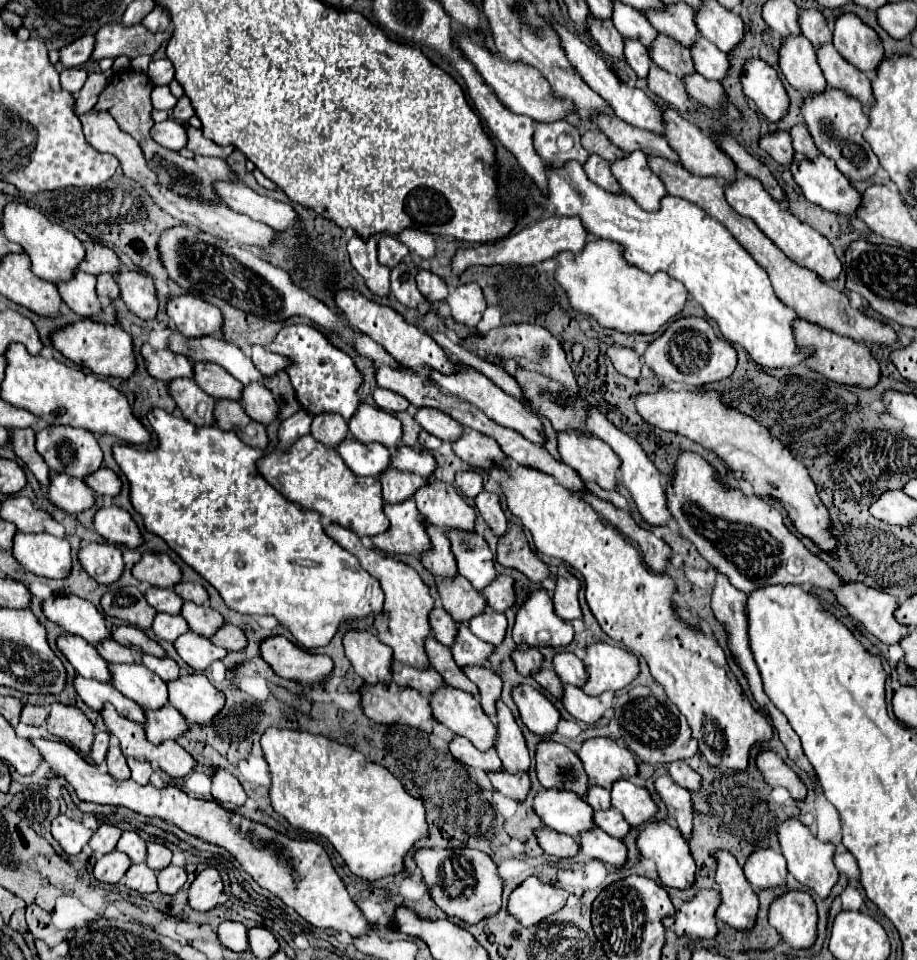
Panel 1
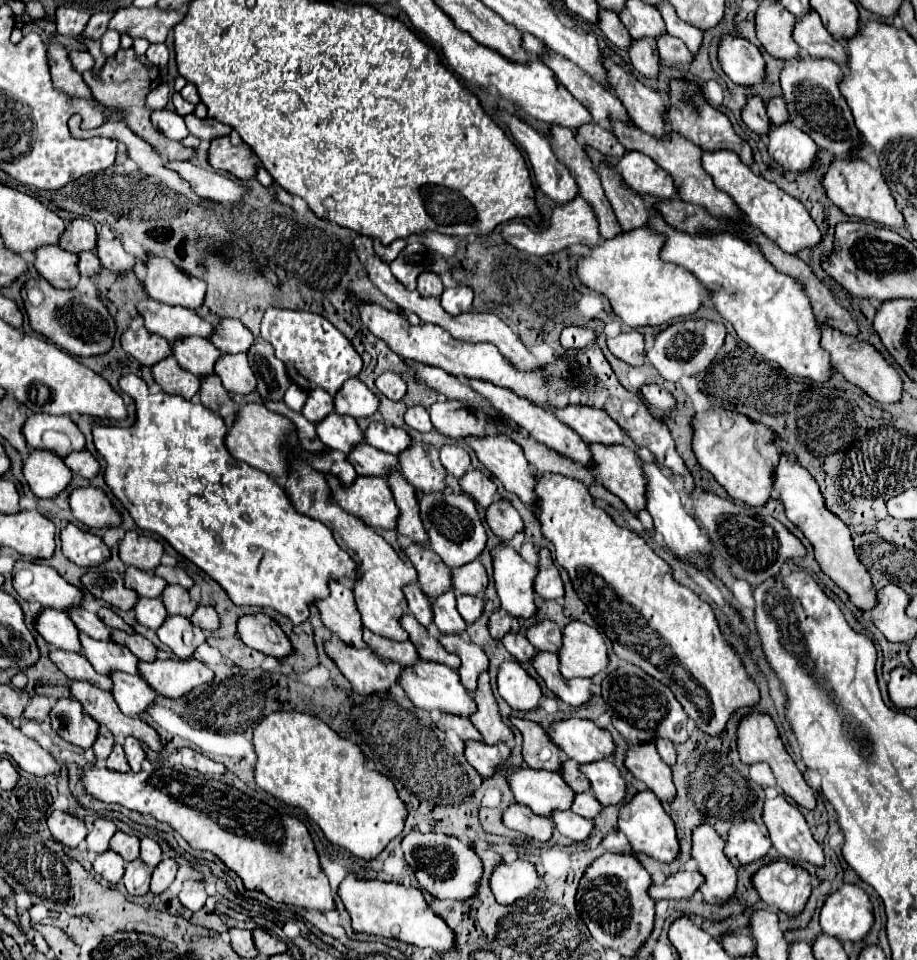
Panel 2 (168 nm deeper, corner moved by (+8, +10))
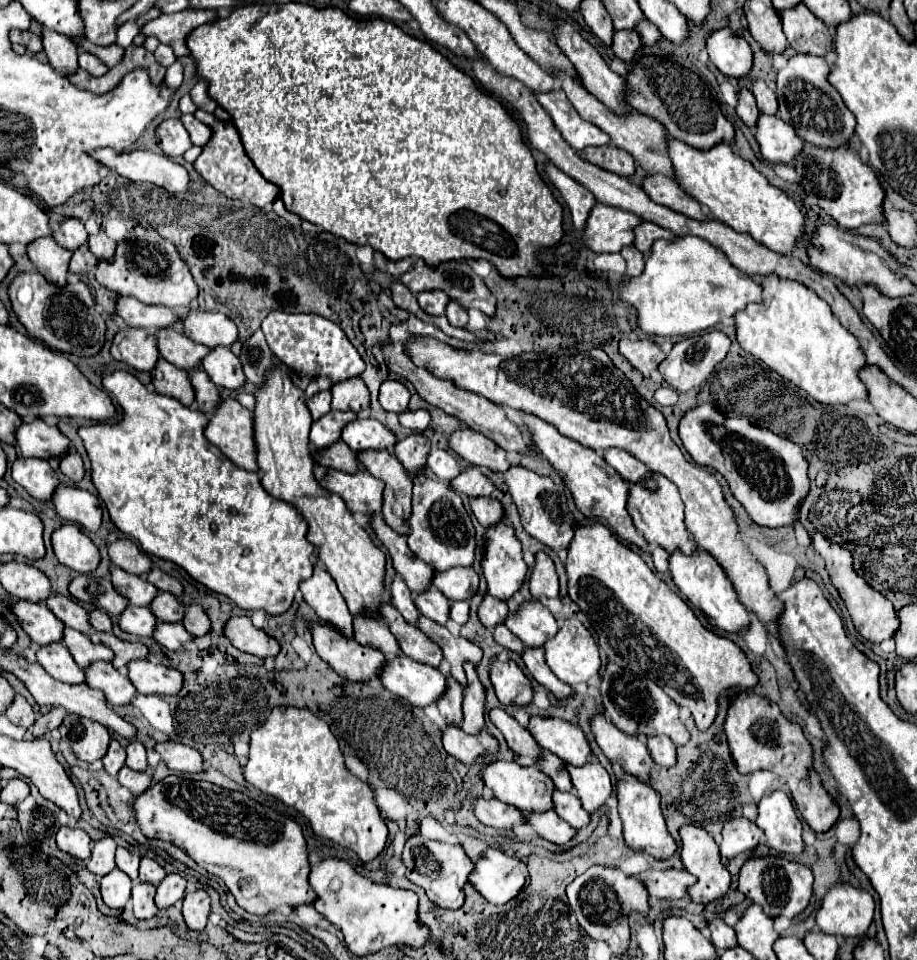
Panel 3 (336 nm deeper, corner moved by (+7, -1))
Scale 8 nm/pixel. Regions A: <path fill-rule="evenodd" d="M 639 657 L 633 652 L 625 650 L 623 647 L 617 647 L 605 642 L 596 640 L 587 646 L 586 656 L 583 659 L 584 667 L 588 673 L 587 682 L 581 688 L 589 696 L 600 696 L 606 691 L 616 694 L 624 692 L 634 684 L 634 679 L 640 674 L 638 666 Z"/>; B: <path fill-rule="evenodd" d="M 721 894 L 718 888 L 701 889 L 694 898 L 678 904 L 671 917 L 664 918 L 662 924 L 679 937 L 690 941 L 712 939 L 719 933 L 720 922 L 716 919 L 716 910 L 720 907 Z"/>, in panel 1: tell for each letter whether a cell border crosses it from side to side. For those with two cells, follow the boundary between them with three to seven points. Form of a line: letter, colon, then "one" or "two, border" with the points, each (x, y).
A: one
B: one

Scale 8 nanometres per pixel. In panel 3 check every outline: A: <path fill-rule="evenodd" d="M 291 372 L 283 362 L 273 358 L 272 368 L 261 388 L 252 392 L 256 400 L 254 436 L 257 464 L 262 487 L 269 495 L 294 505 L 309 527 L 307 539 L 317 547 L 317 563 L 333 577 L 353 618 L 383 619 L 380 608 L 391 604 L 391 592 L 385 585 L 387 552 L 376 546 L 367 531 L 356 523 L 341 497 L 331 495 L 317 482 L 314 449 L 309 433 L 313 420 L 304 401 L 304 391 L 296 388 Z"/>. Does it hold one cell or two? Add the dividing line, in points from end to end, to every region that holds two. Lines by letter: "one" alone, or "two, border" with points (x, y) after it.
A: one

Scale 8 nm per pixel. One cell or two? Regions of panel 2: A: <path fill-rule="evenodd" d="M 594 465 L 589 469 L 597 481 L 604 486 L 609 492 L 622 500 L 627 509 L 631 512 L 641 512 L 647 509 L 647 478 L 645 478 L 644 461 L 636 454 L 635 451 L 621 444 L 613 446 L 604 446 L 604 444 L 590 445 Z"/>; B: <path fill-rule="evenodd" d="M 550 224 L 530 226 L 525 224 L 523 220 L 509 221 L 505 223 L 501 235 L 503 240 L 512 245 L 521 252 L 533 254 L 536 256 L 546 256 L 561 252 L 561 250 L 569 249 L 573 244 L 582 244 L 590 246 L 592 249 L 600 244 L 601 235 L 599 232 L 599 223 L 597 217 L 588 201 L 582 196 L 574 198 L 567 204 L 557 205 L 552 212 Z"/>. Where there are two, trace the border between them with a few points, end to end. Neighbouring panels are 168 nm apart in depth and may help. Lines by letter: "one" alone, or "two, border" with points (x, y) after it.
A: one
B: one

